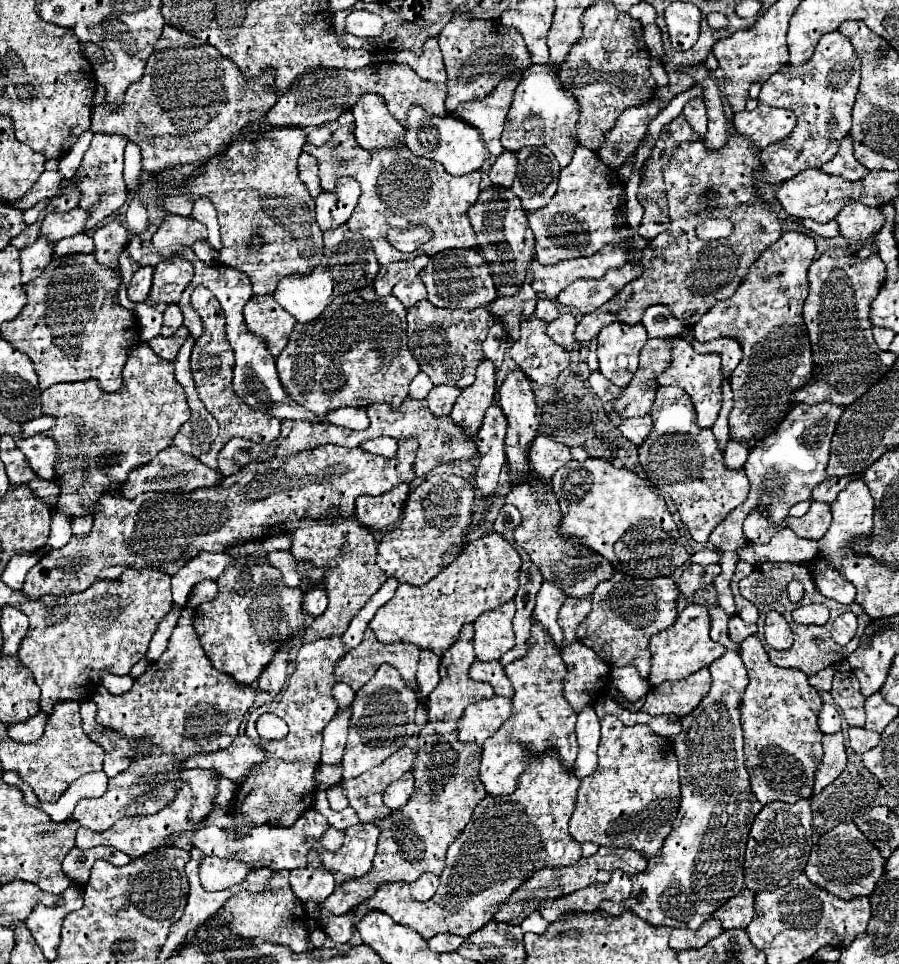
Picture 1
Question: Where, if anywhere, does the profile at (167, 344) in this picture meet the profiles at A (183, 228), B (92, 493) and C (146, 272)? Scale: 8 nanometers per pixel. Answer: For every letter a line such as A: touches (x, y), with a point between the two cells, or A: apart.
A: apart
B: touches (158, 354)
C: apart

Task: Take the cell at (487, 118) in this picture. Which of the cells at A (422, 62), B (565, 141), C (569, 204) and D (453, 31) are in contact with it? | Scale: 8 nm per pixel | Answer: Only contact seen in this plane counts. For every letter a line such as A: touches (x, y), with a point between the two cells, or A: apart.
A: apart
B: touches (507, 113)
C: apart
D: touches (486, 94)

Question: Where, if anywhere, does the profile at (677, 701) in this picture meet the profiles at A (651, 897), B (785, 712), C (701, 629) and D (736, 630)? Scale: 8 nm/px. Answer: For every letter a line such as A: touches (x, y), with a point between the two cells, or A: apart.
A: touches (704, 696)
B: apart
C: touches (682, 678)
D: apart

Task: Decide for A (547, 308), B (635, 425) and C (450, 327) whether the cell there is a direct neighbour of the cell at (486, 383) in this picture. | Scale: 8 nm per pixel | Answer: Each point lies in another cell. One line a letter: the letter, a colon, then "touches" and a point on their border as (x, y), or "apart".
A: apart
B: apart
C: touches (474, 374)

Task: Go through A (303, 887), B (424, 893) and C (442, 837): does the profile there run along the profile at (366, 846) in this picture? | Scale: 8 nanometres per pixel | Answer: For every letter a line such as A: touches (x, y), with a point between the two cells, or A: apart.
A: touches (319, 863)
B: apart
C: touches (374, 854)

